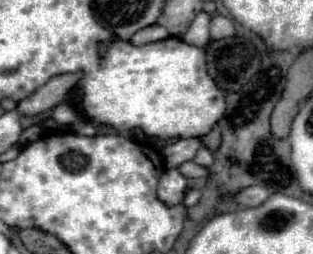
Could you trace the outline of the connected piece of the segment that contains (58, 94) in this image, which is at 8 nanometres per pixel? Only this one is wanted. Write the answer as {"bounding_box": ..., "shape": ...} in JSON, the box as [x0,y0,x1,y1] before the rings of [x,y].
{"bounding_box":[19,72,83,116],"shape":[[[73,72],[73,74],[59,74],[59,76],[53,76],[47,84],[43,84],[41,88],[37,88],[31,96],[27,96],[25,100],[19,102],[19,112],[21,114],[27,114],[27,116],[35,116],[35,114],[41,114],[41,112],[47,112],[51,110],[53,106],[61,104],[65,94],[75,88],[75,84],[79,82],[83,74],[81,72]]]}

